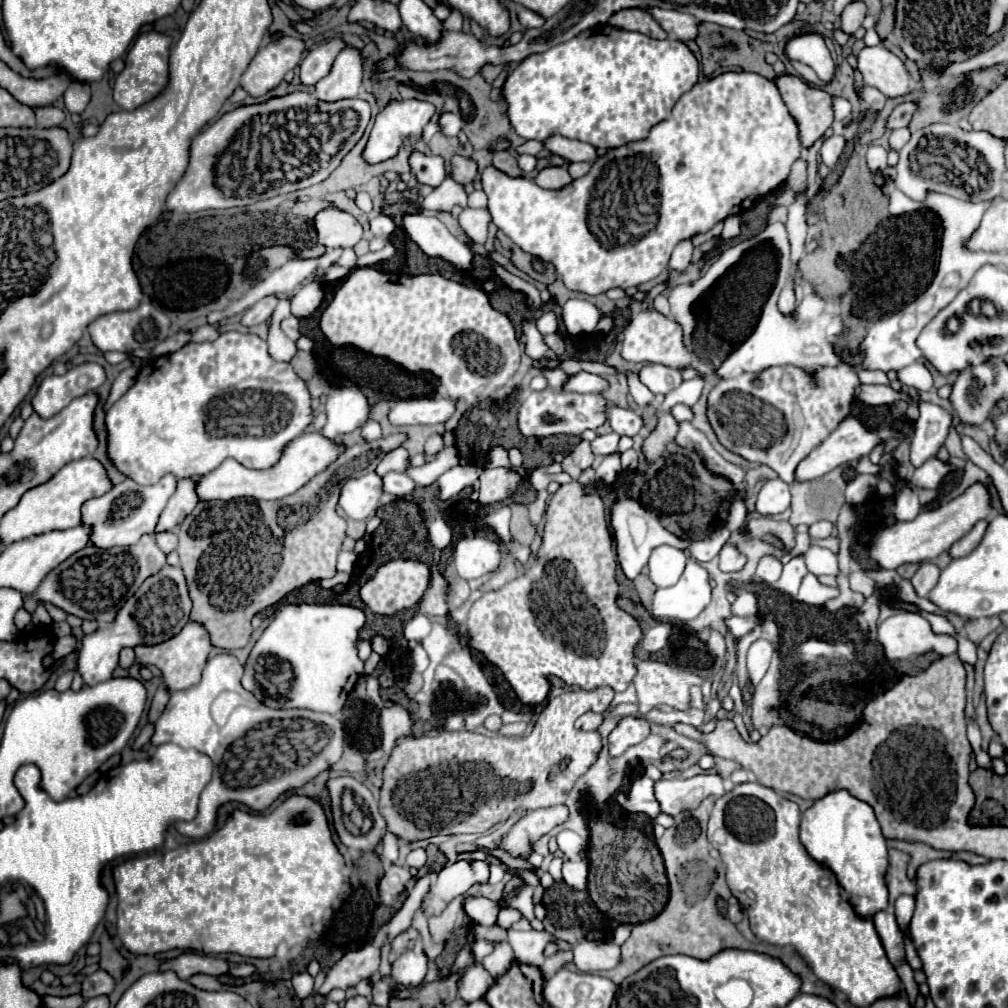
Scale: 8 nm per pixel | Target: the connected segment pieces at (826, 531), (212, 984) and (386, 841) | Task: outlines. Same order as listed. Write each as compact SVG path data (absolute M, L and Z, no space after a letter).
M818 521L818 523L812 523L808 527L808 535L812 539L826 539L830 533L832 533L832 523L830 521Z
M192 975L188 981L194 987L204 989L204 991L220 991L220 981L216 977L210 977L210 975Z
M386 831L384 839L382 839L382 849L380 849L382 861L384 863L394 863L398 857L398 837L392 831Z

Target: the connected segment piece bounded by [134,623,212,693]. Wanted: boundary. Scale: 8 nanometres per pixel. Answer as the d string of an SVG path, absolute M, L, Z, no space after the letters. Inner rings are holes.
M186 623L178 635L170 637L168 641L158 643L158 645L136 645L134 647L140 663L156 665L162 671L164 685L170 693L186 691L200 681L200 673L204 669L204 663L206 663L210 649L212 649L212 645L210 645L210 637L208 637L206 629L202 625L196 625L196 623Z

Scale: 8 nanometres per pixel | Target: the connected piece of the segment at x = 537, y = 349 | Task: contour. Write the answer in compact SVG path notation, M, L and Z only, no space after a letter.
M532 321L524 323L524 335L526 335L526 355L530 359L540 359L546 355L548 345L544 343L544 335L536 329Z

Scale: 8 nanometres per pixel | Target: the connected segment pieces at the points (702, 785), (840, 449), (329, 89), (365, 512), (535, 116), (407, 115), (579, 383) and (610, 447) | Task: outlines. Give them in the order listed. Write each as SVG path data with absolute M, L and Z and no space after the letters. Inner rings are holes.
M702 771L690 779L676 777L670 781L654 783L654 797L660 811L676 817L678 813L694 809L708 795L722 795L724 779L716 771Z
M846 417L806 459L798 463L794 477L798 483L822 477L848 461L868 455L878 441L876 431L868 431L856 417Z
M344 47L332 63L330 73L316 83L320 101L338 101L340 97L356 97L362 83L362 59L356 47Z
M366 473L356 479L348 479L342 485L338 505L350 519L368 519L376 513L382 495L382 479L376 473Z
M606 25L584 31L566 43L524 59L506 77L502 97L508 103L506 115L514 131L524 139L542 141L552 133L560 133L598 149L612 149L644 139L650 127L668 119L674 103L698 81L698 73L698 61L684 43L674 39L656 41L642 33Z
M392 101L386 111L380 111L376 121L374 121L374 129L370 133L370 141L364 149L364 159L366 163L380 163L384 159L390 159L398 153L398 149L404 145L406 139L410 137L420 137L422 135L422 127L430 121L430 117L436 113L436 107L428 101Z
M576 373L566 383L566 391L576 391L576 393L600 393L606 387L608 383L602 377L590 373Z
M618 433L598 435L598 437L590 443L590 447L592 447L594 455L610 455L610 453L616 453L616 451L618 451L618 439L620 439Z

